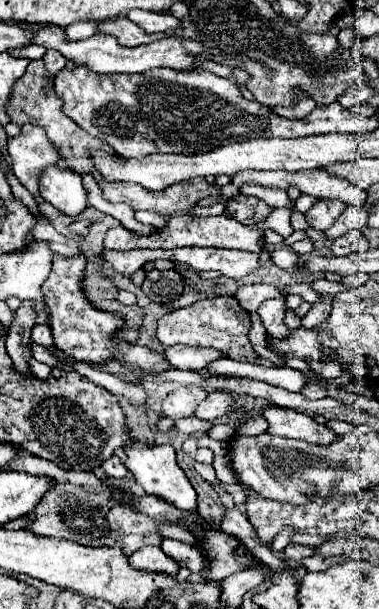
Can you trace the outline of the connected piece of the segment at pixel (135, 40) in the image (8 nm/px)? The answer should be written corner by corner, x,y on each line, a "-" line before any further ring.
114,18
114,20
104,20
98,24
96,34
108,34
118,40
120,46
142,46
150,44
154,40
160,40
162,36
150,36
148,32
142,32
138,24
134,24
128,18

